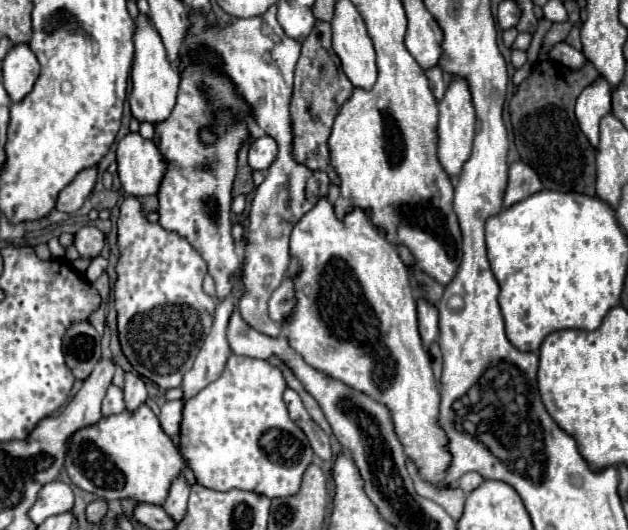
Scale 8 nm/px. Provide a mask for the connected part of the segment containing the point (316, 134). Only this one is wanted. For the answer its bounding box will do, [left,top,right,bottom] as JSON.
[291,21,353,185]

